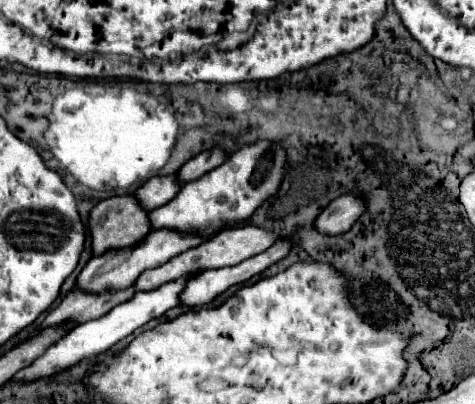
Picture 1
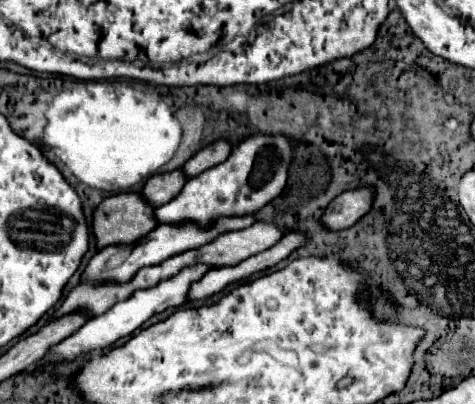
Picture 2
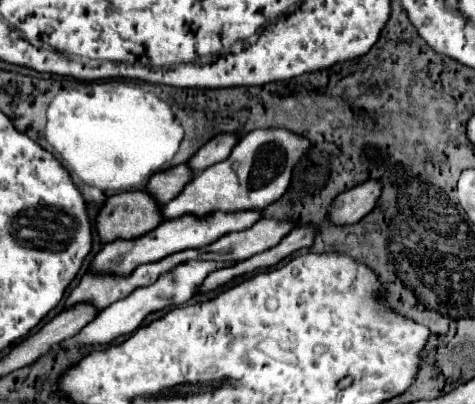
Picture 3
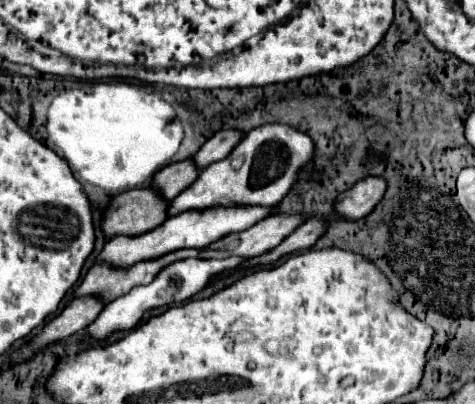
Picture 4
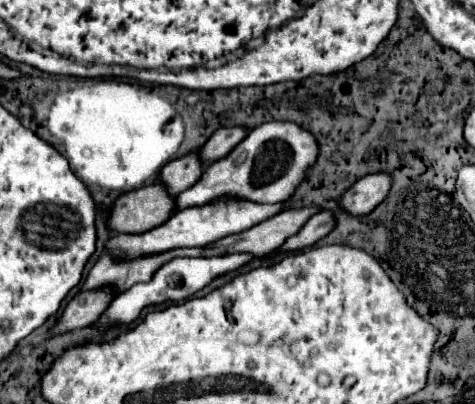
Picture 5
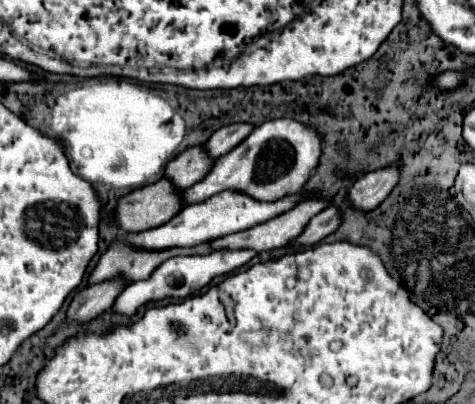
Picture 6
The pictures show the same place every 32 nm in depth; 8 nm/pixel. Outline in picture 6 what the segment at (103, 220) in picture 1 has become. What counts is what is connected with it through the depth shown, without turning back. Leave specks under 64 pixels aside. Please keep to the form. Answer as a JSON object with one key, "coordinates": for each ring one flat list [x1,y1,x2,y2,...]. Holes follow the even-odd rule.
{"coordinates":[[160,178,120,198,116,220,126,232,144,232,172,220,182,206,182,190,178,190,172,180]]}

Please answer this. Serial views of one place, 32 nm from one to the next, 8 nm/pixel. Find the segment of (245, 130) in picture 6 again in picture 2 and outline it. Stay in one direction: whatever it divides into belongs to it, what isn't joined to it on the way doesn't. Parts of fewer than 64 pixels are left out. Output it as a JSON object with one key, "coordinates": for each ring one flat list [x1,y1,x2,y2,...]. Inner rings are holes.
{"coordinates":[[216,140,212,144,208,144,206,148,202,148,198,154,194,154,186,164,184,164,184,172,188,178,198,176,200,172,204,172,206,168,212,168,220,162,224,162,232,152,232,144,228,140]]}

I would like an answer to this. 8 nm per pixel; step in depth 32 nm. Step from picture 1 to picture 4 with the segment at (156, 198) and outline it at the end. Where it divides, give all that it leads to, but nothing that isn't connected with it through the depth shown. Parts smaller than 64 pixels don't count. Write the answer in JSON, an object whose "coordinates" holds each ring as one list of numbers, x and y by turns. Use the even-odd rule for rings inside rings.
{"coordinates":[[192,158,188,160,180,160,180,162,172,162,168,166,164,166,156,176,152,186,162,192,162,196,166,200,174,200,184,188,188,188,192,184,192,180,196,180,200,174,198,166,194,164]]}

